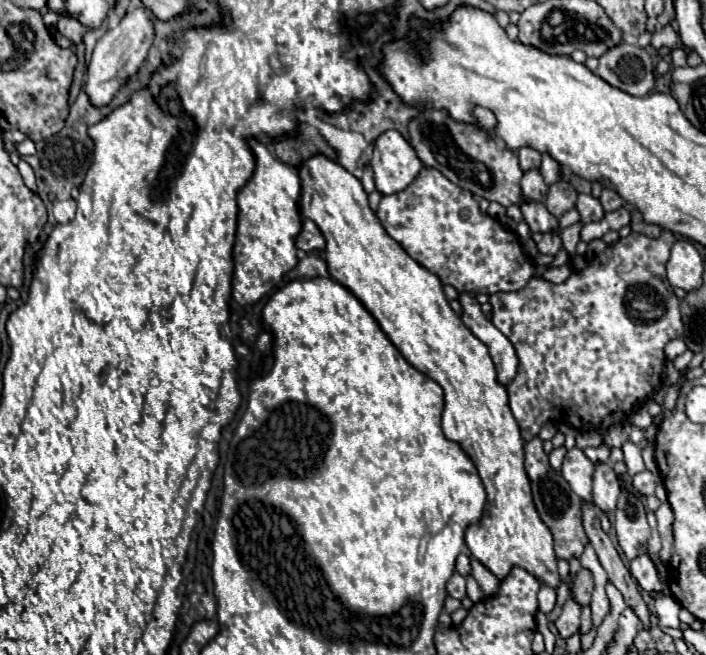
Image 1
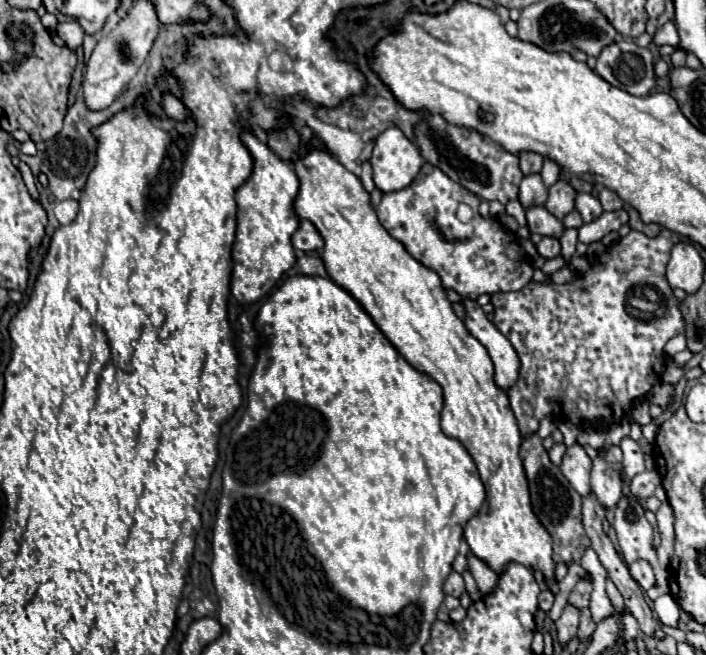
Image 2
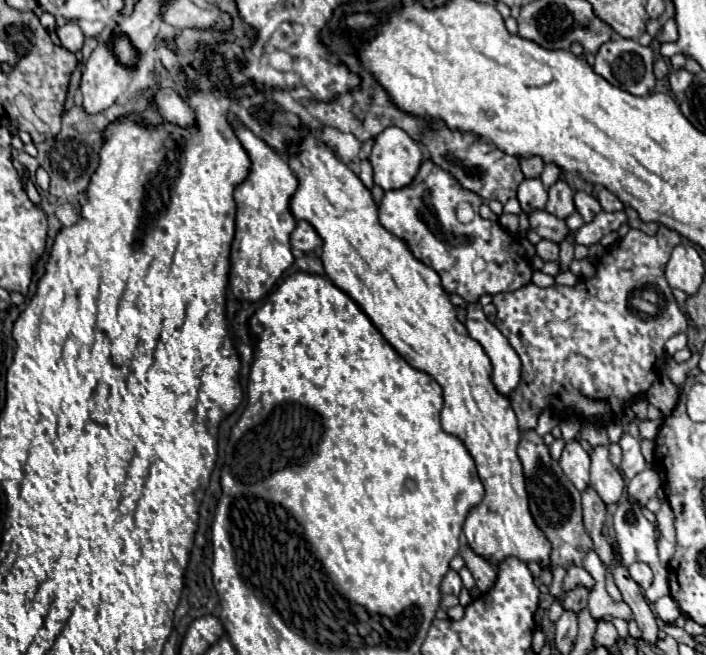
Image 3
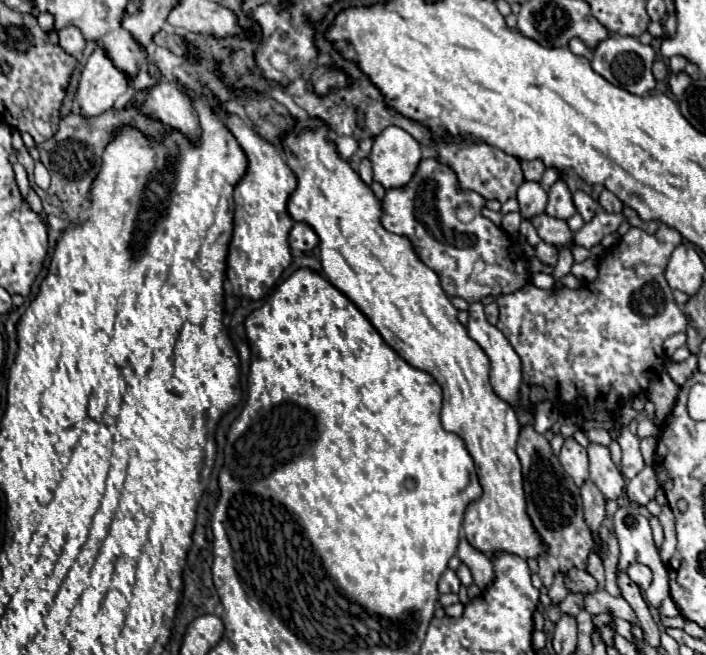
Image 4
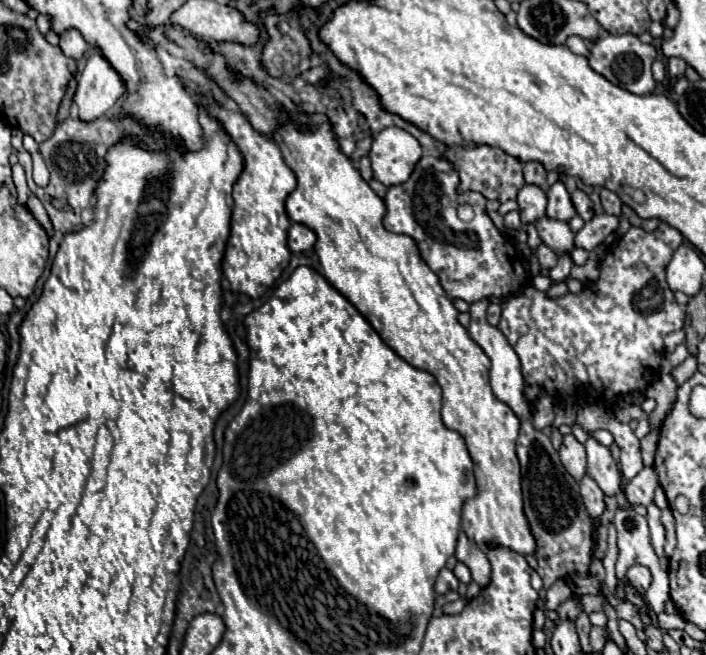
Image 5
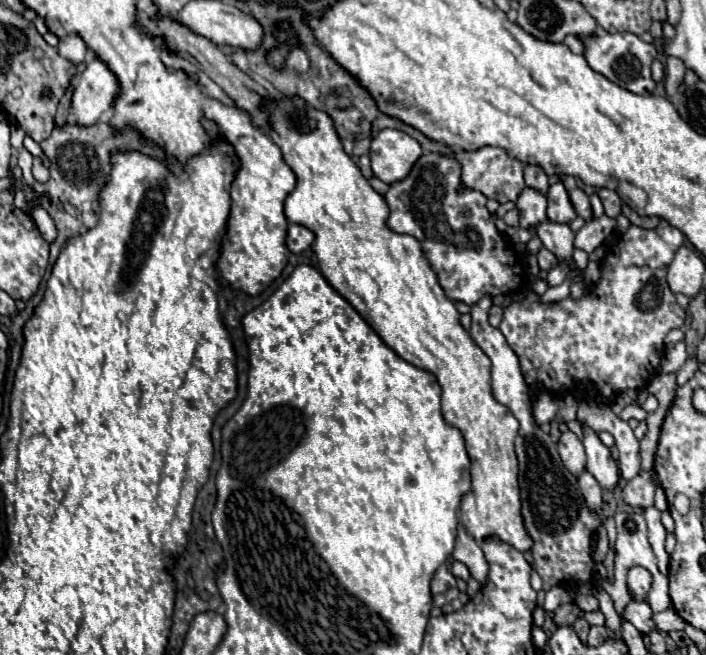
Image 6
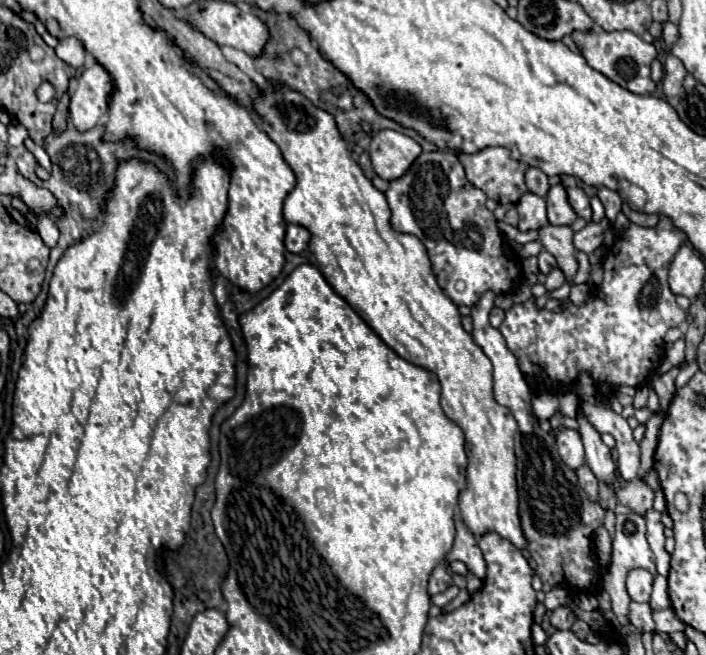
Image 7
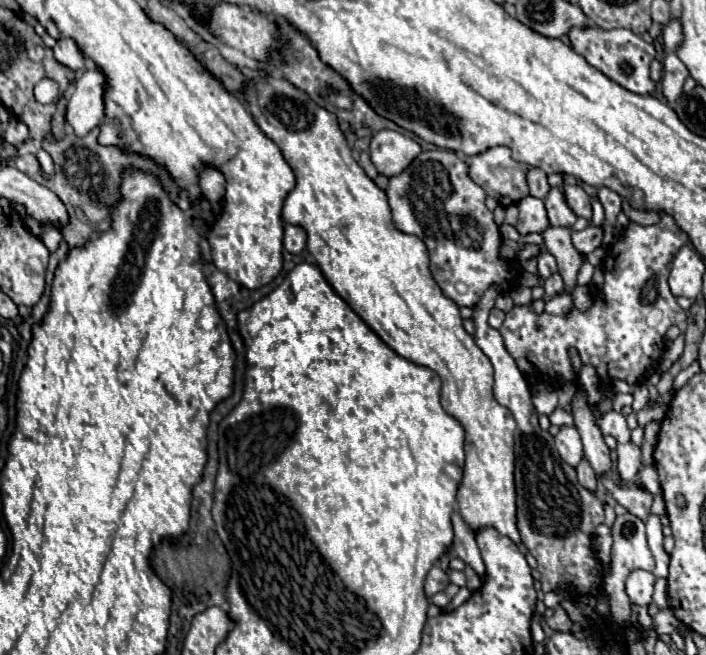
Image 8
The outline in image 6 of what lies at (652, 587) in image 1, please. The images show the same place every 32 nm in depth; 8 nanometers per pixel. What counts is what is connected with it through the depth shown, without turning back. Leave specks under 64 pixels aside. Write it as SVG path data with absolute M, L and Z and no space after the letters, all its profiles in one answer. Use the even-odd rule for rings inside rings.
M634 566L628 570L628 590L636 600L640 600L640 602L646 600L650 584L652 584L652 576L646 568Z

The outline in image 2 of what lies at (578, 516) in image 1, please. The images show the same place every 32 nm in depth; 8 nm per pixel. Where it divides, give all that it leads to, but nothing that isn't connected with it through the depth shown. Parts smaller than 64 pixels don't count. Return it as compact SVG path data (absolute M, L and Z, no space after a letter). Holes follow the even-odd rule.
M534 434L526 440L522 440L520 454L522 454L522 460L524 460L524 470L526 470L528 484L530 484L534 512L536 512L538 520L542 522L542 526L550 532L550 536L554 540L554 560L556 562L566 562L566 564L570 564L572 560L580 562L580 556L590 546L590 540L588 540L588 536L582 528L582 512L580 512L582 498L580 498L580 494L568 484L568 480L562 476L560 468L556 468L550 462L548 452L544 450L540 436Z

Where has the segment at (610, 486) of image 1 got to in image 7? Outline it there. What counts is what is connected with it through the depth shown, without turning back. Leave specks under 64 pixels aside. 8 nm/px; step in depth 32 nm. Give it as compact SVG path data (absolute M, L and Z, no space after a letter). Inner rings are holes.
M578 416L576 420L580 424L580 436L582 436L582 442L584 442L588 468L598 478L598 482L612 486L616 482L616 464L610 456L610 448L602 442L600 434L592 428L592 424L586 418Z

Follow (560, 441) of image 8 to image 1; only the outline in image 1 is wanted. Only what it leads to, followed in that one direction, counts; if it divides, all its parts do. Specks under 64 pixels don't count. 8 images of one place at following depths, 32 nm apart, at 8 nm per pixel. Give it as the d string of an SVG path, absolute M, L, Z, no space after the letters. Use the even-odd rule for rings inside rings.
M568 450L562 466L562 476L570 484L570 488L580 496L582 502L592 502L592 476L594 464L584 456L582 450Z

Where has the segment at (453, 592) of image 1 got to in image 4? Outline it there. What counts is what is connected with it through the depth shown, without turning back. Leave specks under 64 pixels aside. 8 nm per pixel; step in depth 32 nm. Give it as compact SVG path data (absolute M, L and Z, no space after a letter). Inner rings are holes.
M446 570L442 574L442 578L438 582L438 590L440 590L440 594L448 594L448 592L458 594L458 590L460 590L460 578L456 576L454 570Z

